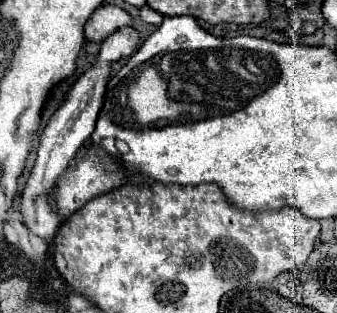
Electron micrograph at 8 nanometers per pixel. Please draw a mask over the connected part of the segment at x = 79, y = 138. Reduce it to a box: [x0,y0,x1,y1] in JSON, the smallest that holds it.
[22,27,140,241]

